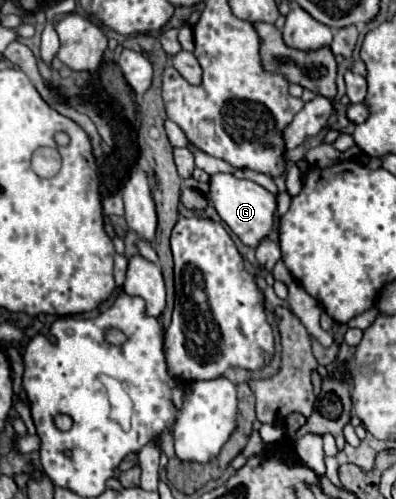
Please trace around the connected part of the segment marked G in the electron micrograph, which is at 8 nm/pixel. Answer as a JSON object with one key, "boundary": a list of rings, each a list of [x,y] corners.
{"boundary":[[[211,174],[209,176],[209,202],[215,206],[221,220],[241,238],[243,244],[255,248],[271,230],[277,202],[275,196],[265,190],[263,186],[247,180],[247,178],[235,178],[233,174]]]}

